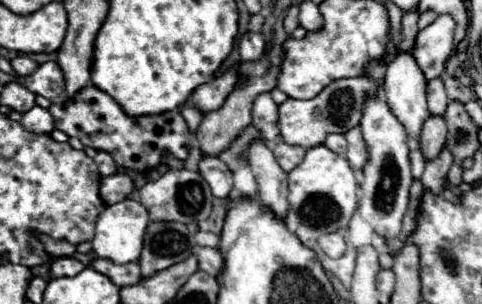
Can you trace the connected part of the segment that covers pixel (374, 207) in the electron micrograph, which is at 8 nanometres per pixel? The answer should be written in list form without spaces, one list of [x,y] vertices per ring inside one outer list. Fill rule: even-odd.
[[[383,91],[377,95],[367,95],[363,101],[363,115],[359,121],[359,127],[363,131],[363,139],[369,151],[369,161],[359,173],[359,185],[361,185],[361,199],[359,199],[359,211],[361,217],[387,239],[389,247],[399,253],[403,247],[399,243],[401,233],[401,219],[405,215],[407,203],[409,203],[409,187],[413,183],[411,177],[411,161],[409,161],[409,135],[405,127],[399,123],[399,119],[391,113]]]

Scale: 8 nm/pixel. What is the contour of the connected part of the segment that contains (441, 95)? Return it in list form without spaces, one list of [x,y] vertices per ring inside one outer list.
[[[433,79],[427,83],[427,107],[431,115],[443,115],[447,109],[447,95],[441,79]]]

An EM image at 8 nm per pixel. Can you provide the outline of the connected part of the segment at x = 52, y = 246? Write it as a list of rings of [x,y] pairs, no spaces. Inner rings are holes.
[[[39,235],[39,239],[43,241],[45,251],[51,257],[71,257],[71,255],[75,255],[75,245],[71,245],[67,241],[55,241],[55,239],[47,237],[47,235]]]

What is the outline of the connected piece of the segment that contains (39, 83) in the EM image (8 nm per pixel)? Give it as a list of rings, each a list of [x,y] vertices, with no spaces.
[[[47,61],[43,65],[39,65],[39,69],[31,75],[27,75],[23,79],[23,85],[33,91],[35,95],[43,95],[47,99],[57,99],[63,89],[65,89],[65,83],[63,83],[63,73],[59,69],[59,65],[55,61]]]

